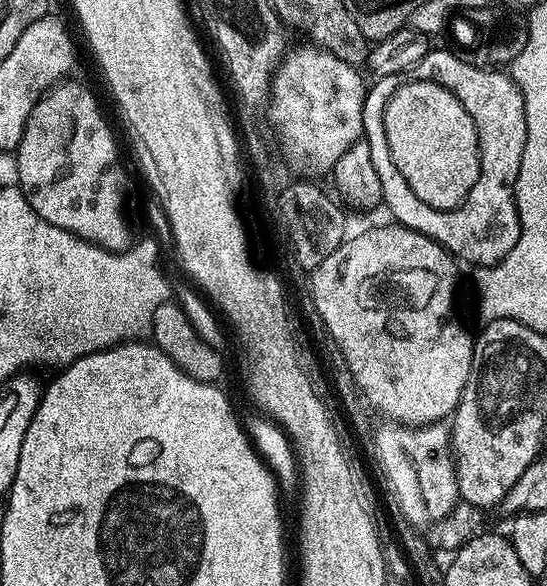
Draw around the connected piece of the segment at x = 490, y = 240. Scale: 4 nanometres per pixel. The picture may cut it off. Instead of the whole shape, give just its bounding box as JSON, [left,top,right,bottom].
[363,49,527,268]

